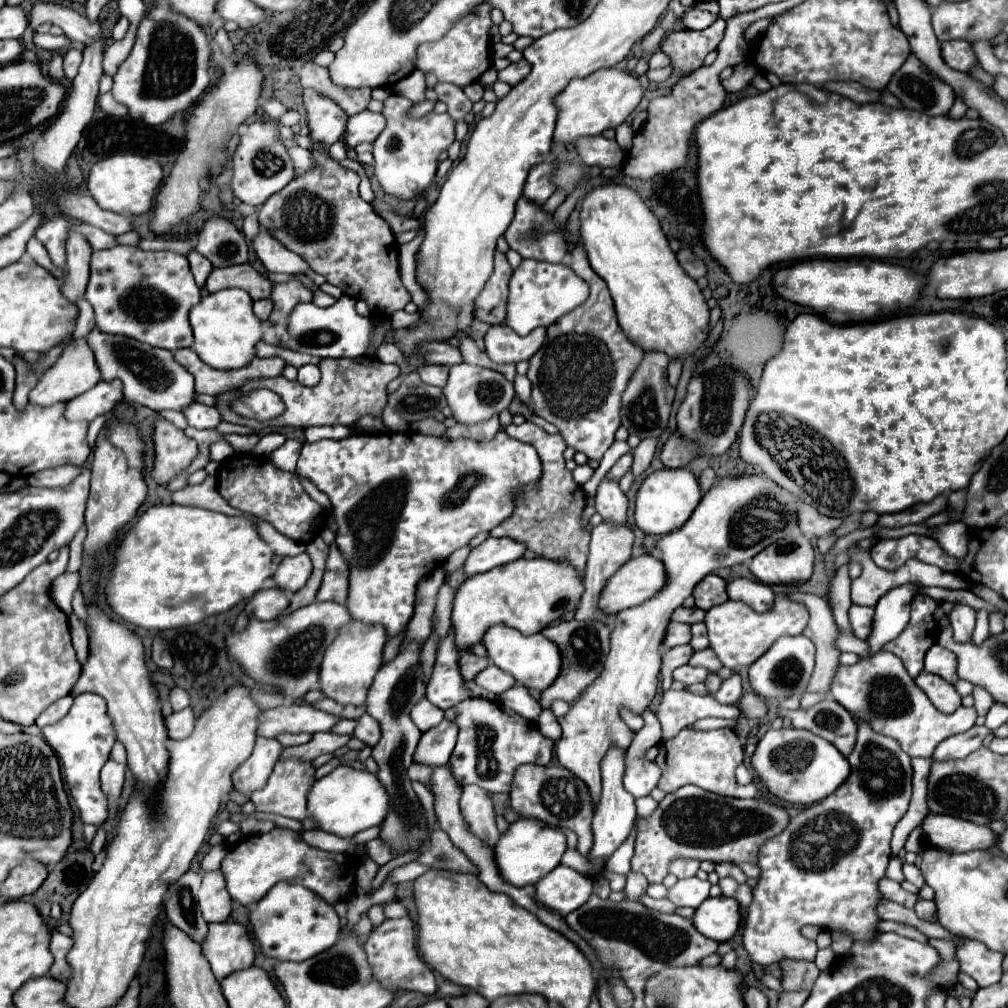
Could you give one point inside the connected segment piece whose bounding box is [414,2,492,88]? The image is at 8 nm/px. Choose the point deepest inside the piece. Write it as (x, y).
(463, 55)

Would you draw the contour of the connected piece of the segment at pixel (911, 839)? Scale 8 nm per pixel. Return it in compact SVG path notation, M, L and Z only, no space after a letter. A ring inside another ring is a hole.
M918 826L916 830L912 830L912 834L908 836L908 840L906 840L906 852L914 852L914 854L920 854L922 850L924 850L924 834L922 834L922 828Z

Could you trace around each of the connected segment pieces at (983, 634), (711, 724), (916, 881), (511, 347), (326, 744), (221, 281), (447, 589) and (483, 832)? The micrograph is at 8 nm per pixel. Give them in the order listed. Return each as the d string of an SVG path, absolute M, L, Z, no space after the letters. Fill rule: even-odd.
M978 610L978 616L976 616L976 630L974 630L974 644L982 644L982 640L986 640L990 636L988 632L988 612L986 610Z
M704 718L704 720L698 720L690 726L694 730L712 730L712 728L732 728L738 726L736 720L722 720L722 718Z
M904 864L904 876L908 882L912 882L916 888L922 888L926 882L922 878L922 872L918 870L918 866L912 866L912 864Z
M504 324L490 326L484 336L486 354L492 362L500 364L518 364L522 360L528 362L542 346L544 338L546 338L546 328L536 328L528 336L518 336Z
M316 732L308 744L284 748L282 754L280 754L280 760L298 758L298 760L304 760L304 762L312 762L320 754L334 754L336 750L346 746L348 740L350 740L350 736L338 736L338 734L332 734L332 732Z
M252 264L228 266L228 268L214 268L204 284L208 292L218 292L224 288L242 288L250 294L252 300L270 298L272 284L264 278Z
M444 582L444 584L442 584L442 588L440 588L440 592L438 592L436 610L434 610L434 614L436 614L438 622L436 622L434 630L440 634L440 638L444 638L444 636L448 634L448 628L450 628L450 614L452 614L454 594L456 594L456 590L454 590L448 582Z
M464 786L462 798L460 798L460 810L470 824L470 830L484 840L486 844L494 846L500 838L500 832L496 834L496 812L494 812L494 800L490 794L480 786Z

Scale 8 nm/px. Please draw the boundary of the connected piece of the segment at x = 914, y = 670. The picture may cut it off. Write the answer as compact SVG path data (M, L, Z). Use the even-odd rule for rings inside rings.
M916 594L910 602L910 622L904 628L904 632L888 642L884 650L896 654L902 662L906 672L916 678L924 668L924 656L928 648L938 638L938 624L934 622L934 610L938 602L930 596Z

